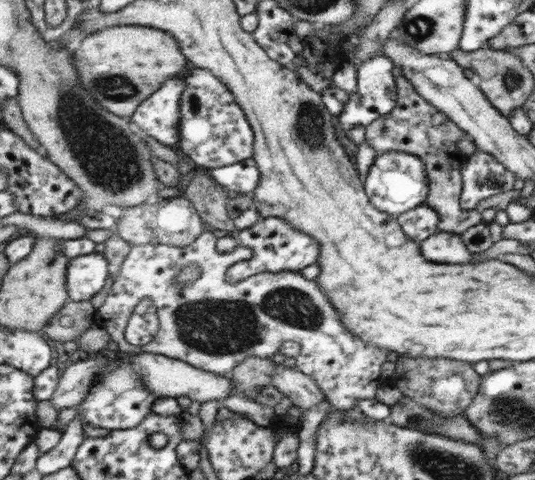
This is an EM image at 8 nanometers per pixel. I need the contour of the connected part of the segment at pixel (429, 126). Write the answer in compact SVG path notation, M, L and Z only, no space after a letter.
M400 73L395 74L395 91L397 97L394 110L388 112L388 115L380 116L379 119L368 124L368 127L364 127L365 141L374 149L375 154L395 150L414 153L420 157L426 167L430 187L423 204L427 204L438 215L437 229L440 232L459 235L467 228L482 222L477 211L462 210L459 205L461 191L459 168L465 155L459 152L455 142L466 137L466 134L426 102L414 90L410 81Z

